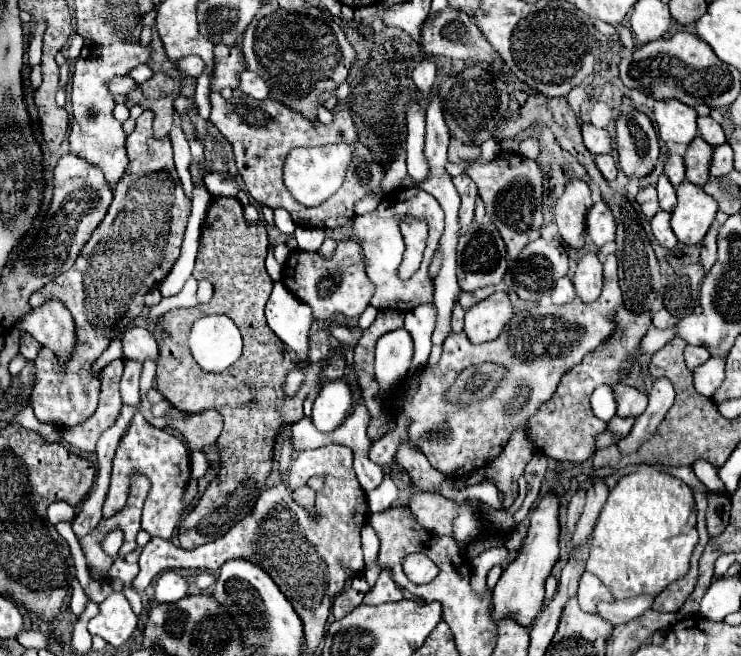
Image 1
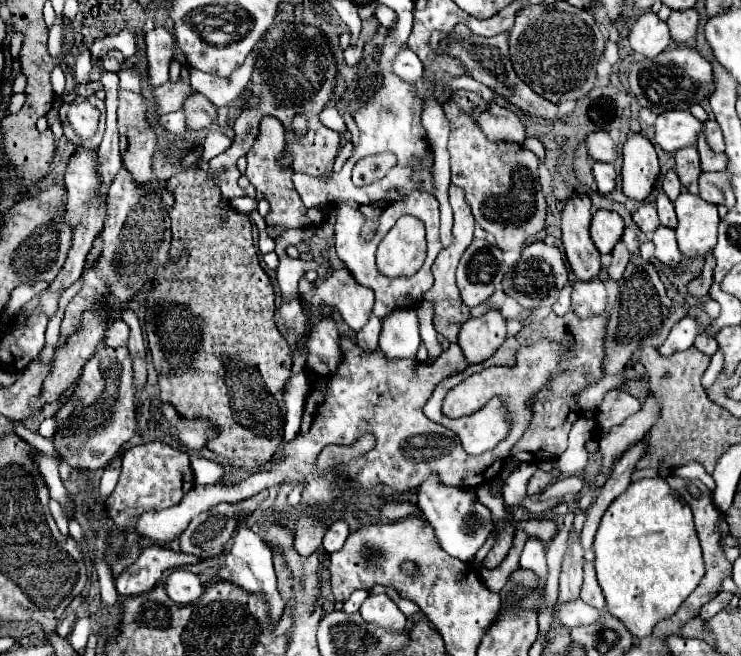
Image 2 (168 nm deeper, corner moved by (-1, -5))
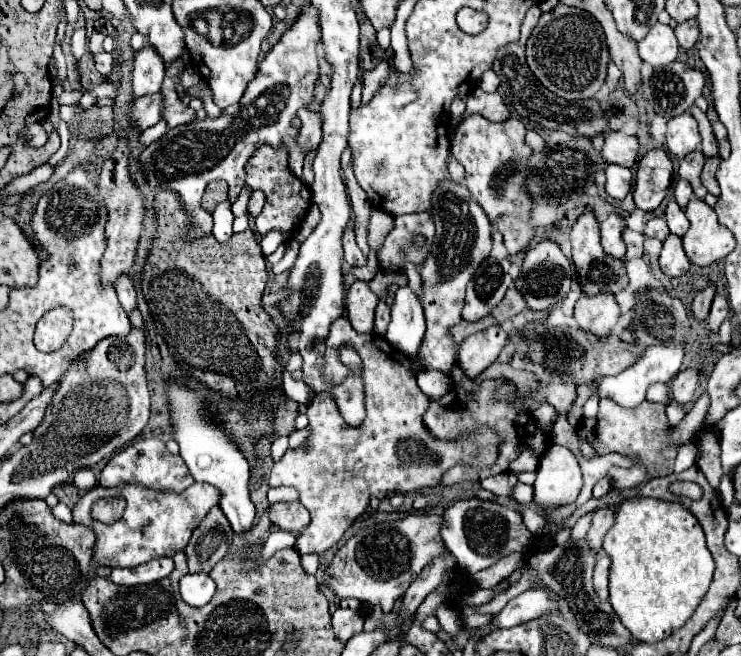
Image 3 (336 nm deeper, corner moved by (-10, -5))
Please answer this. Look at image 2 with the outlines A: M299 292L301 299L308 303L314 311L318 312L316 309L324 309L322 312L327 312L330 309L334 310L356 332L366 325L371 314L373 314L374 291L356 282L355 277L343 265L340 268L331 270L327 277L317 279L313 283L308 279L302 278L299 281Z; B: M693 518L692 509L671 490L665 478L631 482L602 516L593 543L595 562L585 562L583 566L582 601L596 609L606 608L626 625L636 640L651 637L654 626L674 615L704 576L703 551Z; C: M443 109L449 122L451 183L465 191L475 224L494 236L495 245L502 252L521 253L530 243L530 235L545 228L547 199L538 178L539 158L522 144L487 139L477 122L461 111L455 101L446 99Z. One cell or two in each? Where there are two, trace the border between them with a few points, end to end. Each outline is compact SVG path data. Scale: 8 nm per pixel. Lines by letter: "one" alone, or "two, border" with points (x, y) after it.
A: one
B: two, border (595, 562), (596, 580), (603, 593), (606, 607)
C: one

